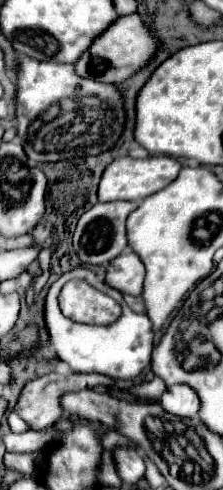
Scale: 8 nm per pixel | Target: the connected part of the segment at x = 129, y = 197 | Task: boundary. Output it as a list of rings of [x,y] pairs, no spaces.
[[[151,155],[147,159],[131,159],[131,157],[119,157],[113,163],[107,165],[107,169],[101,175],[99,181],[99,201],[143,201],[147,195],[153,195],[167,187],[181,171],[181,163],[175,157],[167,155]]]

